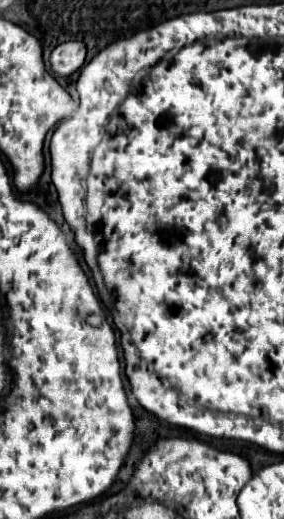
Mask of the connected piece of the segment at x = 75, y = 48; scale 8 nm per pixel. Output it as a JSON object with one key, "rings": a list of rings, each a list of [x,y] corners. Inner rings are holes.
{"rings":[[[63,42],[51,54],[51,66],[57,74],[69,76],[85,64],[87,46],[83,42]]]}

